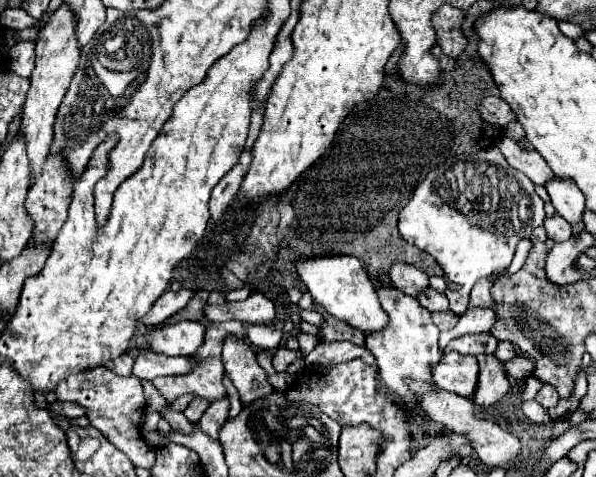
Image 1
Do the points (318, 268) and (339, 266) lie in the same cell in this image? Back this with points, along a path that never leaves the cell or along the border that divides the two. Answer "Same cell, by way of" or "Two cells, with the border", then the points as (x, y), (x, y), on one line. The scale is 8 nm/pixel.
Same cell, by way of (328, 268)

